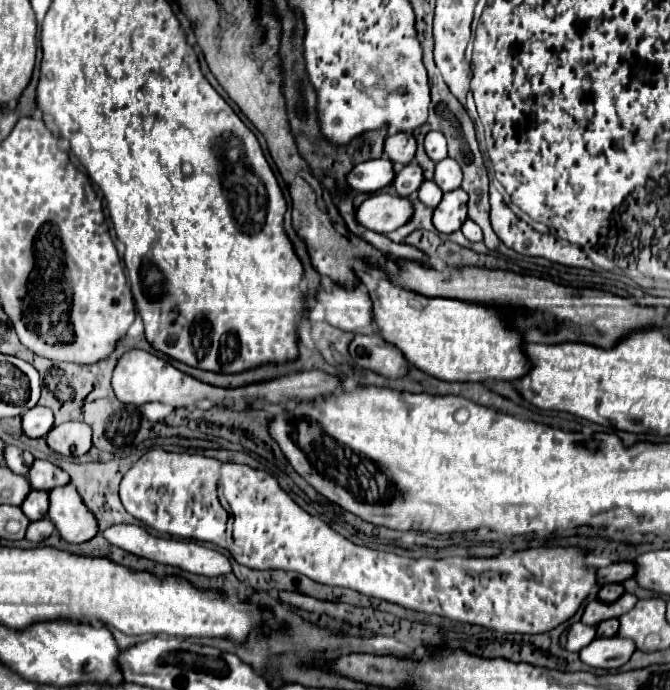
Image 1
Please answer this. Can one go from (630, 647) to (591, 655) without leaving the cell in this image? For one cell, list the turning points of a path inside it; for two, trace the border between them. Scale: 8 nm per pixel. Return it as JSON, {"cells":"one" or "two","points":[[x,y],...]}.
{"cells":"one","points":[[607,643]]}

